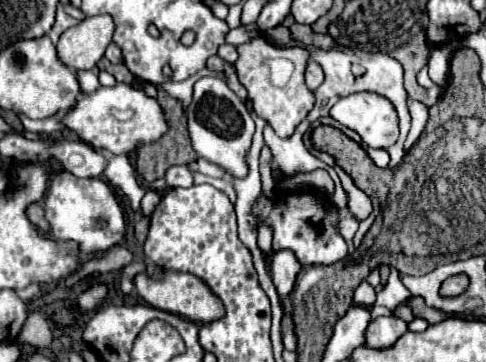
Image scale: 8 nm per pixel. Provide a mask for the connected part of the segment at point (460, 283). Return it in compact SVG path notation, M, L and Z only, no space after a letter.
M459 273L459 275L451 275L451 277L447 277L447 279L443 281L443 285L441 285L441 289L439 289L439 295L445 297L445 299L449 299L449 297L457 297L457 295L465 293L467 283L469 283L469 281L467 281L467 277L465 277L463 273Z

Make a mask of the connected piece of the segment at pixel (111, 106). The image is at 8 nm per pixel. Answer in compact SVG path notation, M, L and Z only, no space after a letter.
M117 83L113 87L99 87L95 93L81 95L73 109L65 113L61 123L77 133L81 141L91 145L93 149L111 151L115 155L127 155L137 149L137 145L143 145L145 141L157 141L167 125L165 117L161 113L161 105L147 97L143 89L131 87L127 83Z

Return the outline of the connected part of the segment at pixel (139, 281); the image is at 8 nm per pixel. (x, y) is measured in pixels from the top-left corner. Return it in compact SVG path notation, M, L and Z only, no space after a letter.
M165 271L165 275L161 279L151 279L147 273L141 273L135 277L135 289L137 295L151 307L185 317L193 323L211 323L217 319L223 319L225 315L225 307L221 303L221 299L207 287L205 281L201 281L199 277L191 275L191 273L177 273L177 271Z

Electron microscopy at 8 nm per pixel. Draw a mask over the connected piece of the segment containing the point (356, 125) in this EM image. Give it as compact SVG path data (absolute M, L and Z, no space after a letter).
M353 93L347 95L343 99L339 99L333 107L331 107L331 117L339 123L343 123L345 127L353 129L355 133L359 133L359 137L373 149L389 149L397 137L399 137L399 119L397 119L397 111L393 107L393 103L379 95L379 93Z

